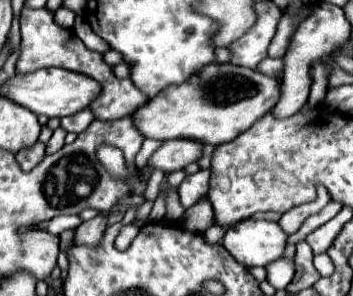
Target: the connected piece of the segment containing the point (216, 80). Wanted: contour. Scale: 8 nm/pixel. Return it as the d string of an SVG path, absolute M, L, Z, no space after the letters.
M213 63L213 75L205 69L191 75L189 81L181 85L171 85L157 93L149 103L135 111L133 121L137 129L151 139L197 139L211 145L221 145L243 131L247 131L257 119L269 113L277 99L281 97L279 81L259 73L257 69L247 69L231 63Z

